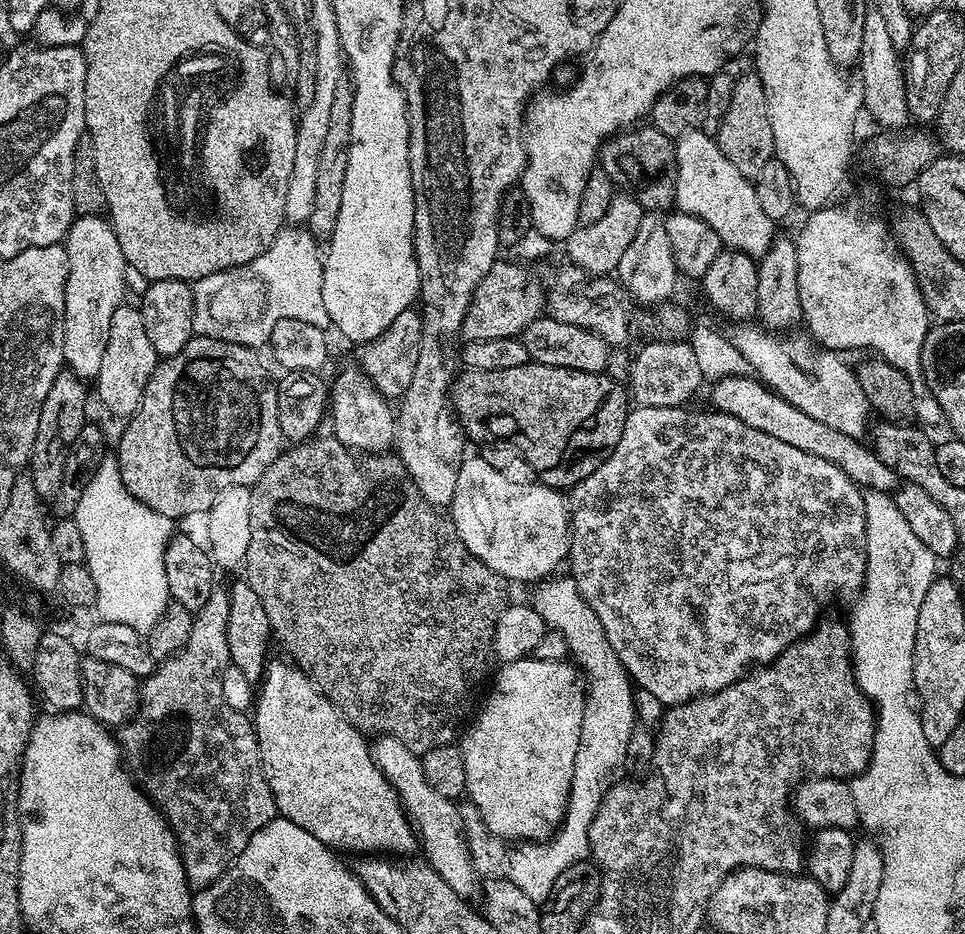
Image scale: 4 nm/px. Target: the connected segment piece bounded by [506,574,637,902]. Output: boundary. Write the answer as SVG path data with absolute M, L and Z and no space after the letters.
M557 575L543 585L544 589L531 601L532 608L544 619L549 629L560 632L568 643L569 657L580 669L586 691L584 693L584 713L578 738L578 754L574 754L574 776L570 782L568 805L564 811L564 821L560 827L543 842L520 842L508 853L506 879L514 882L526 898L542 902L550 894L558 874L580 860L588 860L588 831L590 822L602 802L604 793L610 787L608 775L621 767L630 740L630 732L637 722L636 707L632 697L634 685L632 677L622 666L614 646L598 622L598 614L590 610L586 598L572 581L571 575Z

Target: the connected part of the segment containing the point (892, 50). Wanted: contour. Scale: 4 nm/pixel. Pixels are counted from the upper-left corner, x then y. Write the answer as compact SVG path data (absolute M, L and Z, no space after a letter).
M870 10L866 14L864 33L862 34L862 50L858 61L860 76L864 79L862 104L872 111L872 116L884 130L904 130L909 127L910 117L906 106L906 90L904 89L904 70L901 61L896 61L898 49L890 42L890 34L886 30L886 21L879 10Z

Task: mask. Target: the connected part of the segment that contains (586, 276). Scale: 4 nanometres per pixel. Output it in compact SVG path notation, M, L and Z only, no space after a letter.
M565 263L565 268L560 268L552 276L552 281L546 284L546 314L558 322L567 322L570 326L582 326L582 330L590 330L598 334L598 338L605 340L610 346L624 344L632 336L632 308L634 301L624 289L619 279L611 275L593 276L590 272L584 272L575 264Z

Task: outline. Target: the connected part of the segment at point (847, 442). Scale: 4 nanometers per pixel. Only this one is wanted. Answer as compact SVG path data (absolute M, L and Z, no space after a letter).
M748 374L724 377L715 381L711 388L711 407L715 411L738 418L746 422L746 426L754 426L756 430L762 430L762 434L778 438L778 442L787 442L789 446L798 446L798 450L806 450L806 454L814 454L818 458L826 458L826 462L834 462L861 489L891 493L897 487L896 469L891 468L869 445L867 448L863 439L842 434L834 430L834 426L826 426L826 422L818 422L818 418L802 414L798 406L786 402L786 398L761 384L759 379Z

